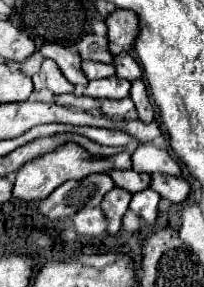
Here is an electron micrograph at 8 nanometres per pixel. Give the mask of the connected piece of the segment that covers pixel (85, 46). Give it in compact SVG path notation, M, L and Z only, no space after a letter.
M90 33L78 41L78 53L84 61L100 61L100 63L114 63L116 55L108 51L108 39L100 39L98 35Z

